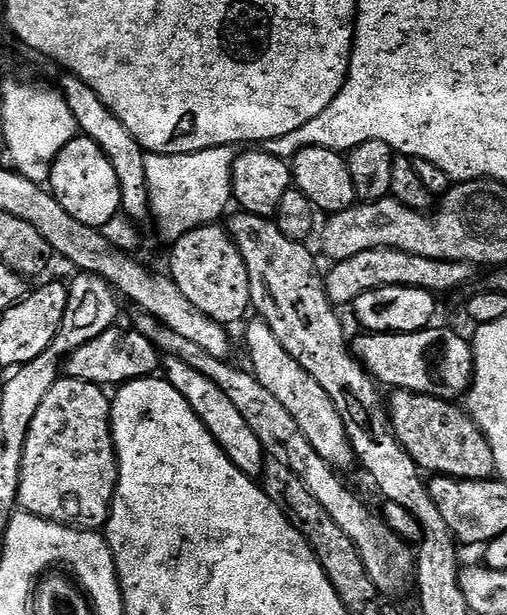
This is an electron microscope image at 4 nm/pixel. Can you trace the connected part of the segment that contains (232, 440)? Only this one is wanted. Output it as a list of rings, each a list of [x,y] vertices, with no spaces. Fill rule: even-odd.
[[[170,356],[164,357],[161,362],[161,370],[167,382],[173,384],[173,388],[177,388],[177,392],[181,392],[181,396],[185,396],[189,408],[193,408],[193,412],[201,420],[201,424],[205,424],[205,428],[211,433],[213,440],[217,440],[217,444],[223,449],[225,456],[229,456],[233,465],[242,474],[258,479],[263,473],[265,447],[261,444],[261,440],[257,440],[257,432],[253,432],[253,428],[249,428],[245,416],[241,416],[241,412],[237,412],[237,408],[230,402],[229,396],[225,396],[225,392],[221,392],[221,388],[217,388],[217,384],[213,384],[213,380],[209,380],[209,376],[201,376],[201,372],[197,372],[197,368],[189,368],[189,364],[185,364],[185,360],[177,360]]]

